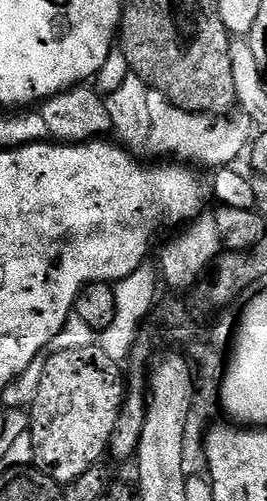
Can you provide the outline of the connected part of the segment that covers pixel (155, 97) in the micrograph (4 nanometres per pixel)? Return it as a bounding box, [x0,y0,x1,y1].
[148,90,251,170]

